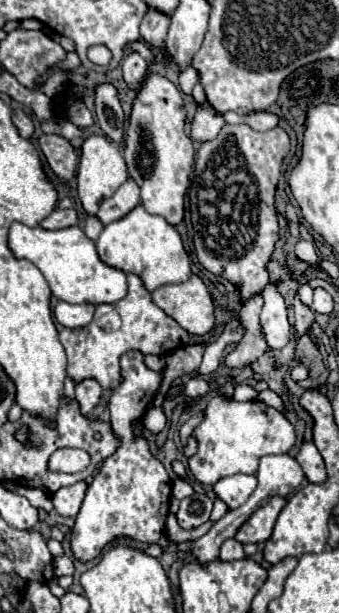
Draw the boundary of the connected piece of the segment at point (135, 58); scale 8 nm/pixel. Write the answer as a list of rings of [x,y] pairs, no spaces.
[[[132,52],[126,60],[122,60],[122,72],[128,88],[138,92],[138,86],[142,86],[142,78],[146,78],[148,74],[148,62],[138,52]]]

